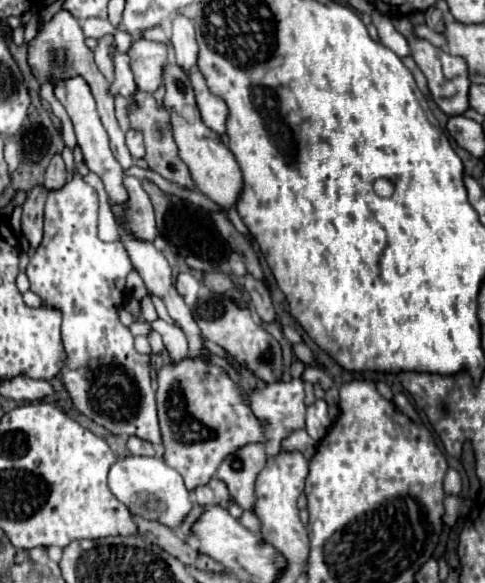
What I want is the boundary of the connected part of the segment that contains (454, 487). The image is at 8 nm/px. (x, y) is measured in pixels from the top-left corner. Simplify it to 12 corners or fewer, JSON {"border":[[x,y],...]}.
{"border":[[455,469],[445,475],[445,493],[459,495],[461,475]]}

